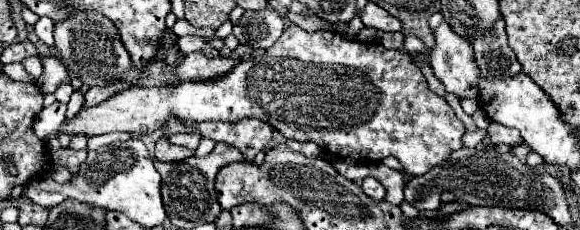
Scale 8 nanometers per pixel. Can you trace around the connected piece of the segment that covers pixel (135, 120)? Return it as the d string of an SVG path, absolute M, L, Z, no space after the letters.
M289 25L273 47L269 47L263 57L241 59L229 73L213 77L209 81L185 81L179 85L163 87L131 87L119 91L107 101L91 109L81 109L73 121L65 121L59 131L71 135L83 133L103 135L111 131L129 133L153 133L165 127L169 119L179 121L237 121L237 119L261 119L273 129L283 133L285 139L313 141L321 149L329 151L339 159L355 161L381 161L387 155L399 159L407 177L425 175L433 165L445 161L453 151L463 147L465 125L457 119L451 105L433 93L425 81L425 75L415 65L415 61L403 53L385 49L381 43L363 43L355 39L345 39L335 31L315 31L309 33L297 25Z

